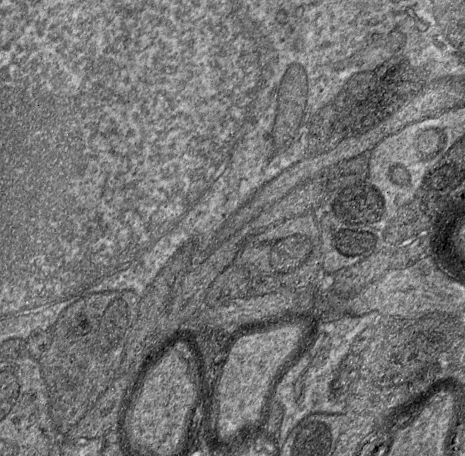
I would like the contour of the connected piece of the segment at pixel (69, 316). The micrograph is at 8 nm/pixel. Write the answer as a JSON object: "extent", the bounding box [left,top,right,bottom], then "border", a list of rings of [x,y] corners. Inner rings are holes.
{"extent":[39,291,141,437],"border":[[[133,291],[102,292],[89,295],[69,306],[60,315],[56,325],[51,330],[52,332],[51,345],[49,349],[45,352],[45,354],[39,359],[39,363],[41,365],[42,375],[45,379],[45,382],[49,390],[50,415],[61,437],[67,436],[69,430],[72,427],[74,427],[85,416],[85,414],[96,404],[98,399],[107,390],[112,380],[117,376],[118,369],[124,358],[124,351],[128,340],[128,336],[138,316],[140,300],[141,297],[139,297]]]}

